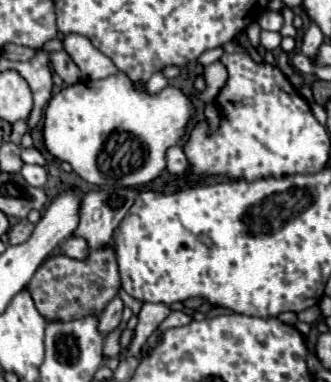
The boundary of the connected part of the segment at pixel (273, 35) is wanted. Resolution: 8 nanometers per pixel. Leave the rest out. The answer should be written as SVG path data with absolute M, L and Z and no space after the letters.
M262 32L262 36L260 36L260 44L262 44L266 50L278 48L278 46L280 46L280 40L282 40L280 32Z

